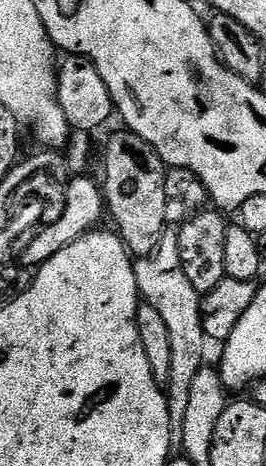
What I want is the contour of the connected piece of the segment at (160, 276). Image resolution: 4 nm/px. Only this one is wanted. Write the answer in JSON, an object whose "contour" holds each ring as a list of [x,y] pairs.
{"contour":[[[169,227],[164,231],[162,241],[155,254],[137,260],[135,269],[136,288],[141,298],[165,319],[166,329],[169,330],[171,365],[170,377],[166,384],[168,408],[173,432],[179,433],[185,421],[187,405],[190,402],[190,390],[194,377],[204,366],[208,340],[202,329],[201,305],[202,297],[194,285],[187,280],[186,271],[182,268],[179,230]]]}

